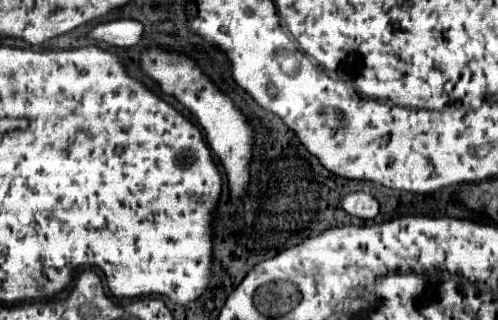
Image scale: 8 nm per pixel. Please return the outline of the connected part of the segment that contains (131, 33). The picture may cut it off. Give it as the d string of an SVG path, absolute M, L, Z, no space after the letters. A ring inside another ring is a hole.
M122 19L122 21L110 21L104 25L98 25L90 37L96 41L102 41L112 47L134 47L142 41L146 35L146 29L142 23L132 21L132 19Z

